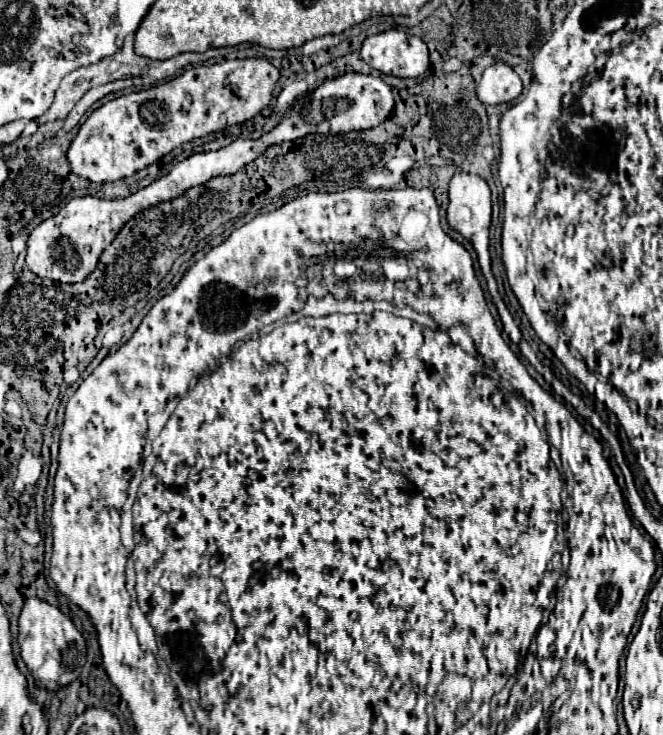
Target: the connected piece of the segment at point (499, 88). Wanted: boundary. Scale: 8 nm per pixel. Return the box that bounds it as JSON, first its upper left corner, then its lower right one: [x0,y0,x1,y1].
[477,62,521,104]

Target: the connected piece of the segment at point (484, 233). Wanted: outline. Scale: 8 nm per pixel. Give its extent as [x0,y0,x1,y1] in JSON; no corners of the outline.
[447,172,521,344]

